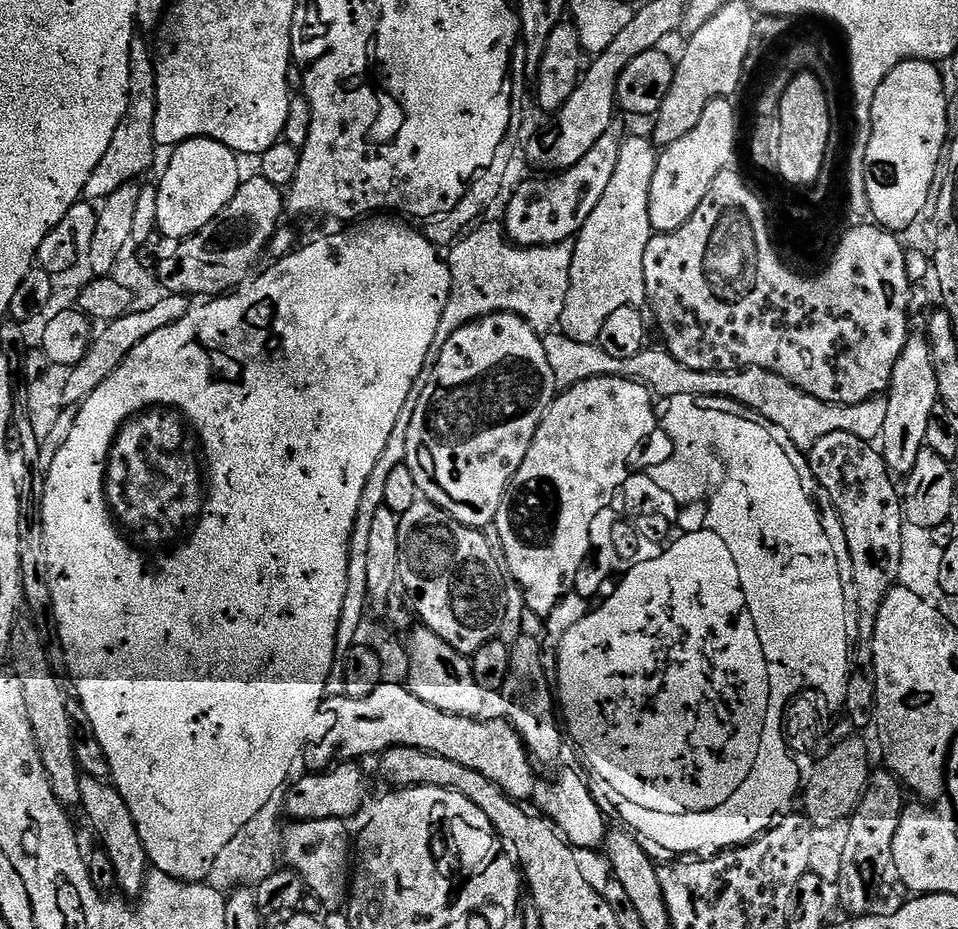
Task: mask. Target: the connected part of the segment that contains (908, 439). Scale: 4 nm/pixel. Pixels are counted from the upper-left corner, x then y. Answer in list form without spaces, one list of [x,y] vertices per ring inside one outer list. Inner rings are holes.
[[[909,338],[892,368],[892,381],[886,393],[886,422],[882,433],[882,455],[893,477],[907,477],[916,465],[918,454],[925,447],[927,424],[934,419],[932,407],[937,407],[935,374],[931,366],[930,350],[924,338]]]

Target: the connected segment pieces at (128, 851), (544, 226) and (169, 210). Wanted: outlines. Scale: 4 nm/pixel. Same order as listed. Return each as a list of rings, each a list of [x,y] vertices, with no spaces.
[[[81,779],[80,799],[78,808],[84,811],[88,824],[94,835],[100,839],[108,860],[112,863],[112,872],[116,875],[116,884],[125,892],[125,897],[135,897],[143,891],[146,877],[150,872],[148,856],[144,853],[142,842],[138,838],[136,827],[132,824],[132,816],[124,805],[124,800],[117,794],[116,789],[99,779]]]
[[[614,118],[603,136],[594,142],[589,153],[574,166],[564,172],[536,178],[540,180],[522,183],[511,196],[502,219],[505,236],[509,241],[517,247],[540,248],[542,245],[573,239],[610,184],[623,134],[620,119]]]
[[[197,138],[175,145],[172,157],[156,184],[156,211],[154,221],[164,236],[179,242],[185,236],[200,232],[234,198],[236,188],[242,183],[240,168],[236,165],[237,153],[216,140]]]

